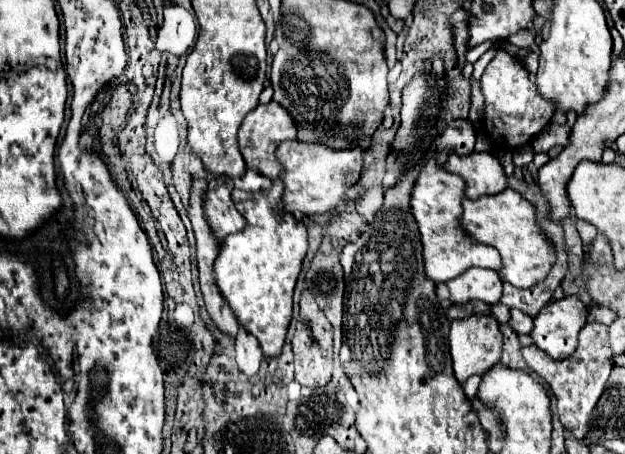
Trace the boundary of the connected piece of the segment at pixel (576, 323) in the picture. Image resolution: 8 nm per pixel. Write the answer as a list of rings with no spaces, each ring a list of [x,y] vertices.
[[[579,296],[551,300],[533,318],[533,344],[555,360],[563,360],[575,352],[577,334],[585,326],[587,306]]]

